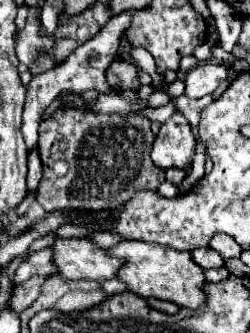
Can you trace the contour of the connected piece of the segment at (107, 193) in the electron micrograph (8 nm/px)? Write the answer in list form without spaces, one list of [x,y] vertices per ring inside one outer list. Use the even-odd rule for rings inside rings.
[[[60,108],[40,126],[38,152],[44,164],[44,176],[38,186],[36,200],[46,212],[54,210],[116,210],[122,208],[136,192],[156,190],[164,180],[164,170],[156,168],[150,160],[154,134],[150,120],[142,116],[116,116],[94,114],[78,108]],[[64,138],[70,138],[68,148]],[[64,158],[70,162],[70,170],[64,176],[56,176],[52,166]]]

